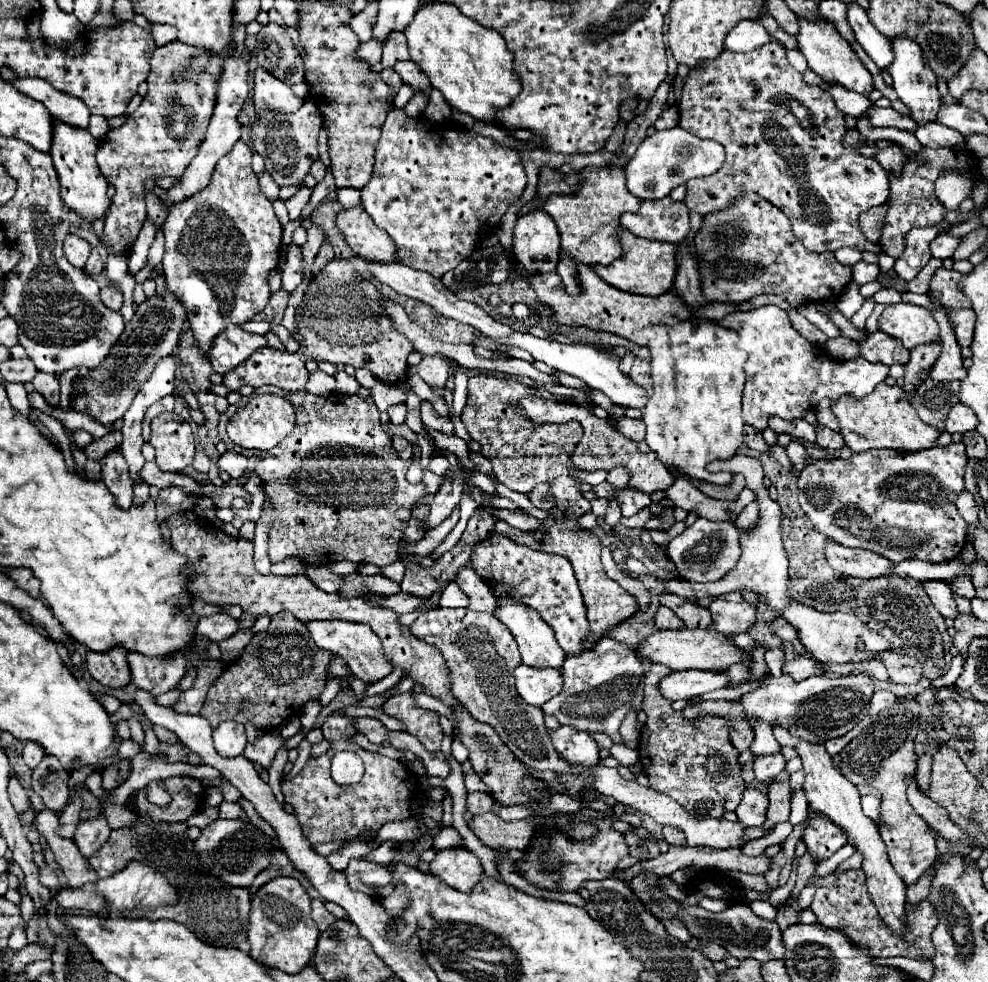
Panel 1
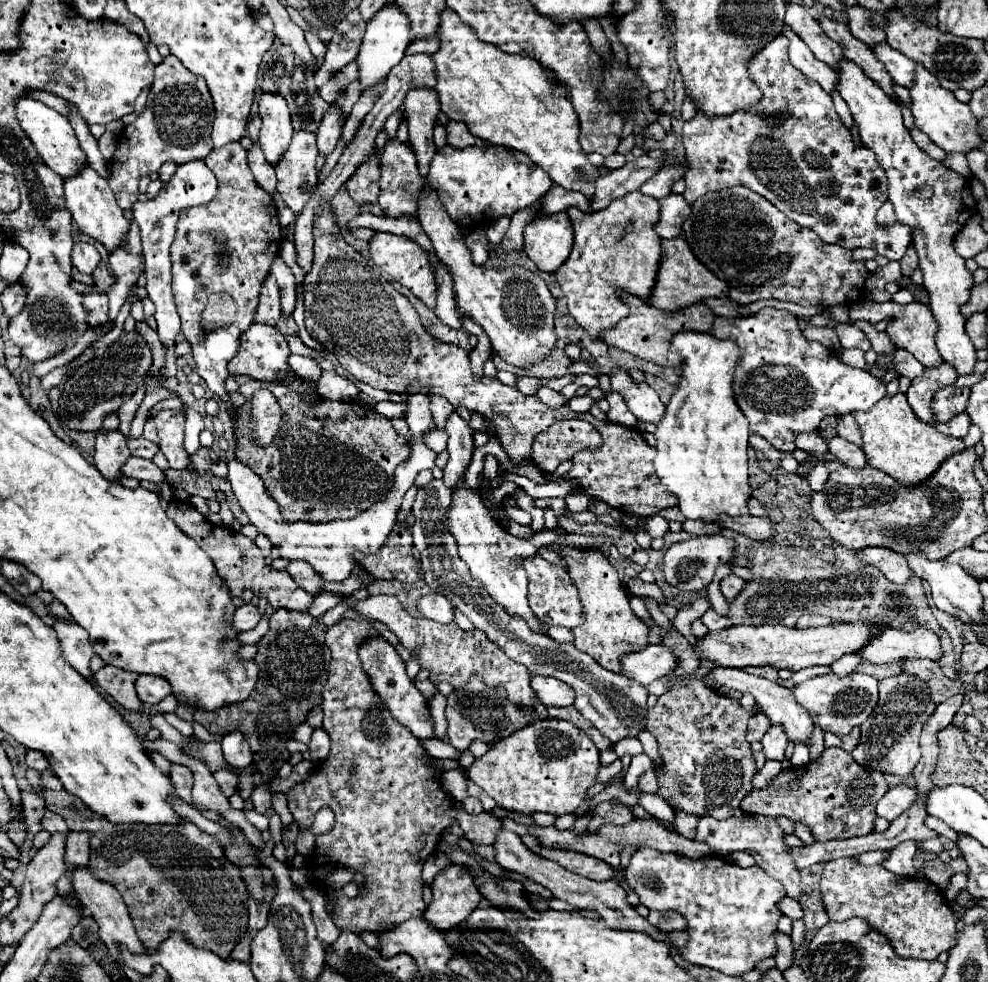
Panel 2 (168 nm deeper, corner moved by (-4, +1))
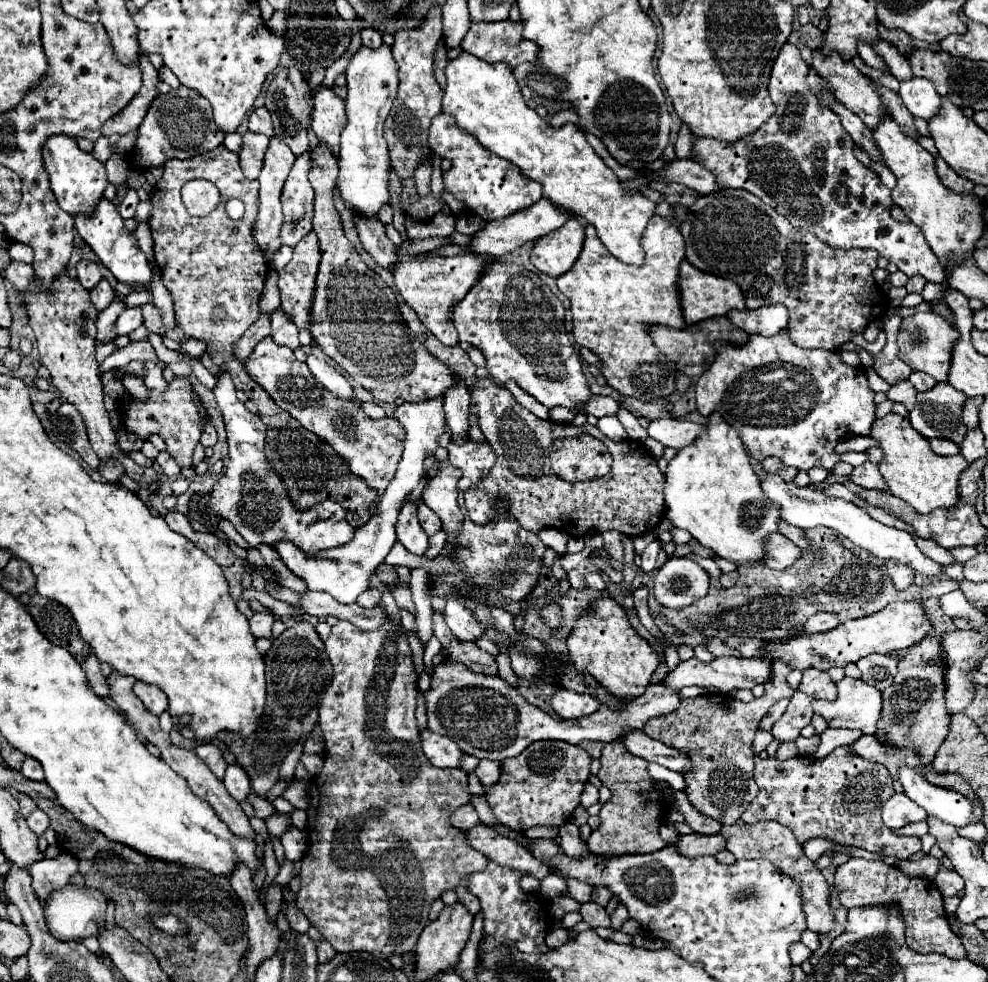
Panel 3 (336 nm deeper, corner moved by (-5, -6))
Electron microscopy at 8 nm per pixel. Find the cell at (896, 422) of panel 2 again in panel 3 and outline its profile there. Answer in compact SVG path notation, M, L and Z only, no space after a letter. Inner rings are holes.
M886 414L882 418L876 418L870 436L880 444L884 458L878 464L882 478L886 480L886 486L894 496L900 496L904 502L908 502L918 514L928 514L936 508L948 508L954 506L958 500L958 476L968 466L964 456L956 454L952 458L938 456L932 452L930 442L918 434L910 422L900 414Z

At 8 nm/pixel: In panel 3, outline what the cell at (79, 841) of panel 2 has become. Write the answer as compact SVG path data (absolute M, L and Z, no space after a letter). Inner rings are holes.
M62 852L52 860L36 860L30 864L30 876L34 892L40 900L46 900L52 890L58 890L66 884L70 884L70 878L78 872L78 860L76 856Z

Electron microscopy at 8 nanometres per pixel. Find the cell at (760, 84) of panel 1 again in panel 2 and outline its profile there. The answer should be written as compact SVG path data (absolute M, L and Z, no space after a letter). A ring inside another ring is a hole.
M779 35L751 59L749 75L765 93L765 97L749 111L737 111L729 117L713 119L697 113L683 125L683 145L687 151L687 161L691 163L685 173L685 201L695 203L707 191L743 185L769 199L789 219L813 229L825 243L845 249L871 247L879 255L899 261L913 245L913 237L911 227L901 227L901 223L881 225L875 219L877 209L883 205L883 201L887 201L887 175L883 167L877 163L873 151L853 143L851 133L841 123L831 97L819 87L819 83L807 79L789 63L787 47L789 39Z

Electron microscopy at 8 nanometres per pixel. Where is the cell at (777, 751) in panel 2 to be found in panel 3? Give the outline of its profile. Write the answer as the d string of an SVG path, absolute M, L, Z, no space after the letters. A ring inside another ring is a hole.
M796 690L794 696L790 698L788 710L782 714L782 718L774 724L772 728L772 736L780 742L796 742L796 738L800 736L800 730L804 726L810 724L814 712L810 708L810 702L814 698L806 696L804 692Z

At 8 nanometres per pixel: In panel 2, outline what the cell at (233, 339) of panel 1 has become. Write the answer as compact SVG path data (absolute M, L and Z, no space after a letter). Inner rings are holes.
M253 323L243 335L241 335L241 349L239 353L229 361L229 373L231 375L249 375L257 381L269 381L269 383L277 383L277 385L285 385L289 387L293 393L299 395L299 399L303 401L321 401L317 395L317 389L313 385L311 379L303 379L299 375L295 375L287 363L289 359L289 347L285 337L271 325L259 325Z

